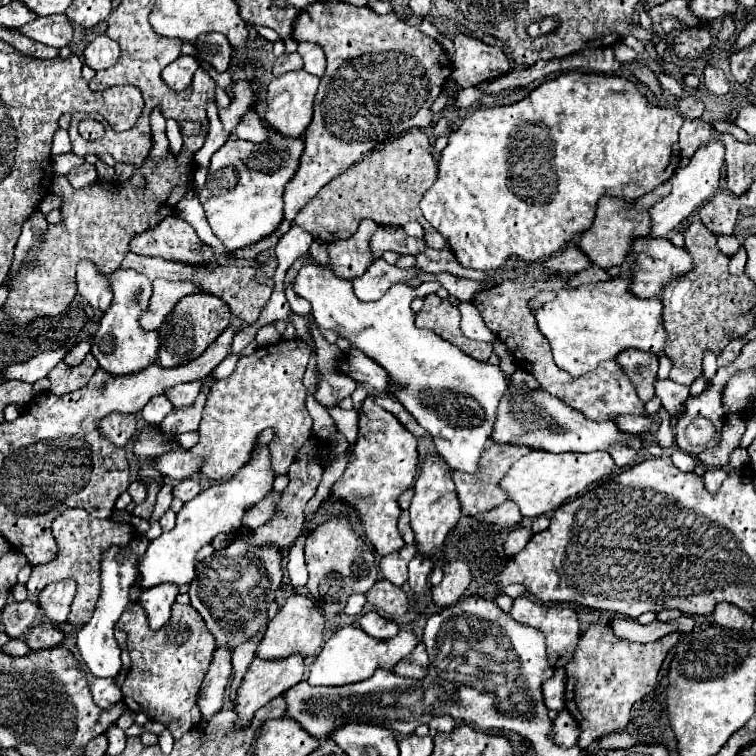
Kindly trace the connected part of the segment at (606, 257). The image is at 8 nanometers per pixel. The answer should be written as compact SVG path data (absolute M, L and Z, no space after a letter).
M670 183L658 185L654 191L648 195L636 199L632 205L626 203L626 199L616 199L616 197L604 197L598 201L598 211L594 217L594 225L582 235L580 239L580 249L592 259L594 265L608 269L612 265L622 265L628 255L630 255L630 245L634 243L636 237L644 237L650 233L650 217L648 209L662 197L670 193Z

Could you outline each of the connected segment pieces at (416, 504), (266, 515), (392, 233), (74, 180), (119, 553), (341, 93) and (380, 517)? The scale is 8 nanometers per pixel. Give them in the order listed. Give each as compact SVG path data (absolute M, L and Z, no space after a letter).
M430 455L422 467L422 473L414 485L414 497L410 503L410 525L416 537L416 547L422 555L432 557L438 547L442 547L446 535L458 525L462 517L462 507L458 501L458 493L450 475L450 469L446 467L444 459L438 455Z
M268 497L248 509L248 513L244 515L244 525L250 529L258 529L262 523L266 523L272 517L274 517L274 503Z
M379 226L370 241L374 260L382 257L385 251L396 251L401 255L416 255L427 247L424 239L407 235L404 230L393 226Z
M84 163L80 167L74 167L66 177L68 177L68 181L72 183L74 189L80 189L80 187L86 187L86 185L92 185L92 183L98 181L96 167L90 165L90 163Z
M140 537L130 541L130 545L126 547L110 547L104 557L102 557L102 593L100 599L96 603L96 611L92 615L92 619L80 629L78 633L78 651L82 655L82 659L86 661L88 669L96 675L96 677L116 677L122 669L122 661L120 661L120 647L114 639L114 623L118 621L118 617L122 615L124 607L128 605L128 587L130 583L136 579L138 575L138 555L144 555L148 547L148 539Z
M344 1L312 3L300 11L292 37L310 41L326 53L326 73L314 101L314 117L304 133L304 153L298 173L284 189L284 221L282 227L254 247L236 251L236 257L256 257L272 249L290 229L294 215L332 179L360 163L378 143L404 133L412 127L428 127L434 121L430 111L442 93L446 79L452 75L452 63L440 45L404 23L394 11L386 15L374 13L370 7L354 7Z
M366 397L358 415L360 433L352 447L354 461L348 463L344 475L332 485L332 495L348 503L352 503L350 497L366 501L366 509L364 513L360 513L366 535L380 555L388 555L404 545L396 527L400 515L398 497L414 483L418 465L418 439L410 435L410 431L406 431L406 427L402 427L402 423L398 423L398 419L390 415L390 411L378 407L374 403L374 397Z

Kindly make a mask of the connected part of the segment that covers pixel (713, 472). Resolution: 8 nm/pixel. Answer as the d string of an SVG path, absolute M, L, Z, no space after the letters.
M708 469L704 473L704 485L710 493L718 491L718 487L724 483L724 479L728 477L728 469Z

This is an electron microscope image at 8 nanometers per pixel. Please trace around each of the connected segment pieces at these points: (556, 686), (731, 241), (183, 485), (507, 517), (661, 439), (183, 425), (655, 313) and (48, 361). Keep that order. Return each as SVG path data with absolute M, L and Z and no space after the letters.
M558 669L552 679L544 683L544 699L548 709L564 709L564 685L566 685L566 673L564 669Z
M718 237L718 249L728 255L728 257L734 257L736 251L740 249L740 243L736 237Z
M184 479L184 481L178 481L176 485L174 485L174 497L178 497L180 501L190 501L190 499L194 499L198 493L202 491L202 487L200 487L200 483L196 481L196 479Z
M510 501L498 505L496 509L492 509L492 511L488 511L488 513L480 513L480 517L482 517L484 521L496 523L496 525L500 525L500 527L514 527L514 525L518 525L518 523L522 521L522 515L520 515L520 511L518 511L518 505L514 505L514 503L510 503Z
M660 409L656 413L656 417L660 417L663 425L660 426L659 434L656 435L657 442L661 447L672 447L674 445L674 431L672 427L672 418L666 415L666 409Z
M210 389L200 393L192 407L178 409L178 411L172 411L170 415L166 415L166 419L160 423L160 431L166 433L166 435L182 435L182 433L188 433L188 431L196 431L198 421L202 417L206 397L208 397L208 391Z
M616 277L610 283L582 285L578 289L546 291L530 303L538 329L550 341L554 361L572 377L594 371L602 361L614 359L620 351L640 349L652 355L664 355L668 347L662 301L638 299L630 293L630 279Z
M56 349L56 351L46 351L46 353L40 353L36 357L32 357L30 361L26 363L18 363L18 365L12 365L10 369L4 369L2 371L2 377L4 381L10 381L10 379L18 379L18 381L26 381L26 383L34 383L42 377L48 375L48 371L52 367L56 367L68 353L70 349Z

